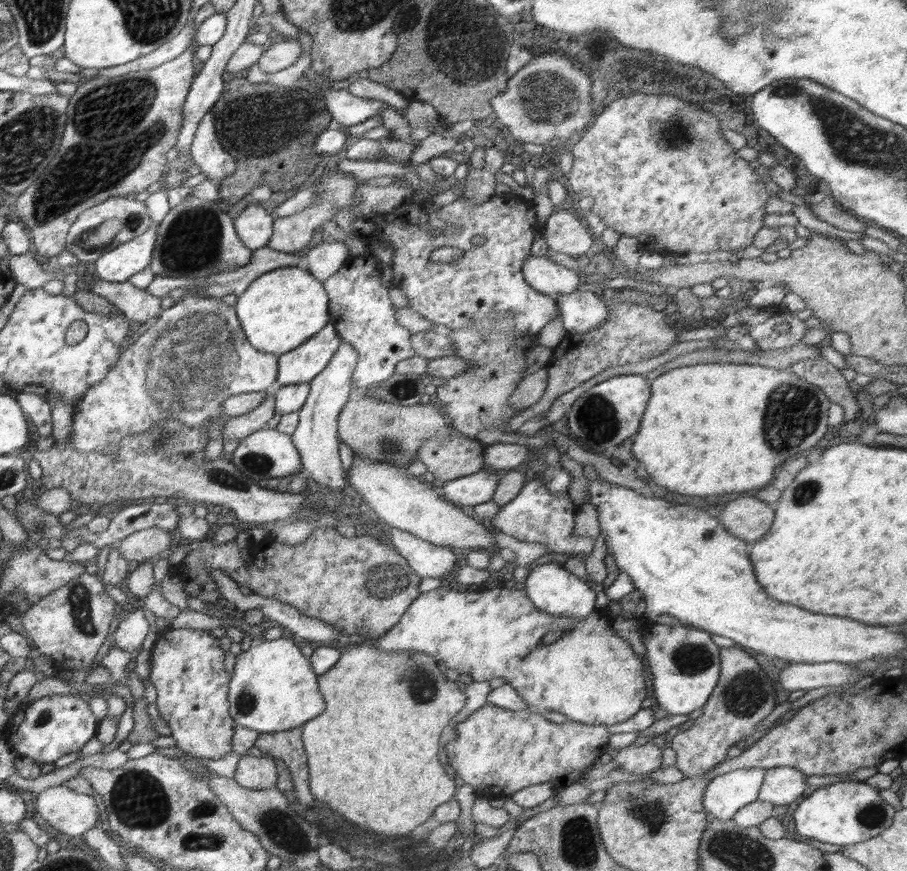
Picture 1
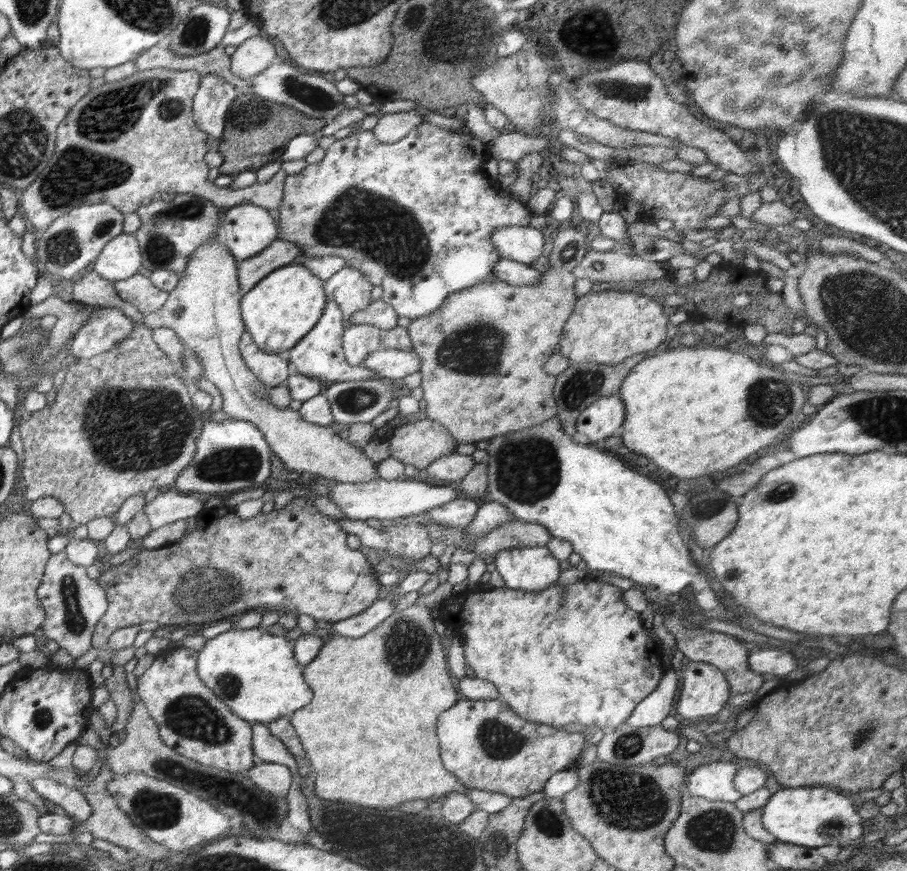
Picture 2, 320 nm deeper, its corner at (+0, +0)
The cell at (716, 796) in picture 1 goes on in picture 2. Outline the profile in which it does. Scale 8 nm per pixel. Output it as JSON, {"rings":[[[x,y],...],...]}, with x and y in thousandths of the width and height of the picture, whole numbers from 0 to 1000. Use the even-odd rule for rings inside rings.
{"rings":[[[788,874],[772,878],[754,894],[754,908],[779,918],[811,922],[818,912],[809,906],[809,890],[814,879],[807,875]]]}

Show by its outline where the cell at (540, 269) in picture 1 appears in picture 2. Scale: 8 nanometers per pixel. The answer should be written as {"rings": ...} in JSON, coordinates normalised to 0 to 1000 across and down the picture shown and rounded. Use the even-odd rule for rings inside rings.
{"rings":[[[587,257],[549,263],[544,269],[544,279],[555,296],[568,299],[583,307],[600,289],[598,266]]]}

